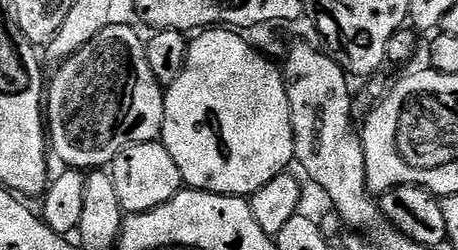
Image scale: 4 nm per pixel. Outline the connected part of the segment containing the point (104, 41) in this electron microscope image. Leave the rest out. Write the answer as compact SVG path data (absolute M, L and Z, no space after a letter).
M108 25L93 38L80 52L76 52L65 62L57 67L54 80L48 84L48 142L52 147L52 154L55 159L59 158L67 167L90 172L95 168L106 168L113 163L114 157L126 146L135 146L137 142L152 142L162 137L162 125L164 124L164 100L166 99L164 87L156 80L152 68L148 64L146 55L146 42L138 35L139 31L133 26L111 26Z

